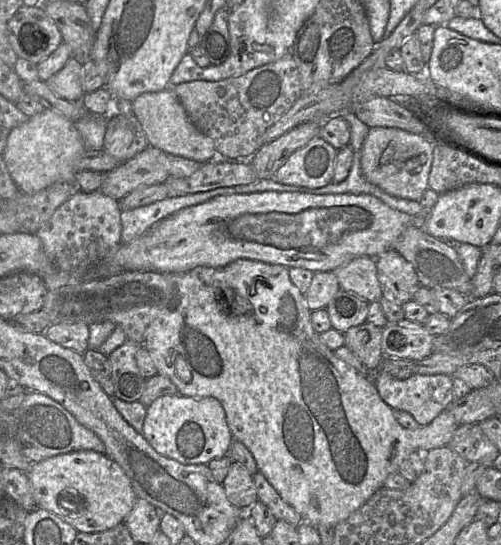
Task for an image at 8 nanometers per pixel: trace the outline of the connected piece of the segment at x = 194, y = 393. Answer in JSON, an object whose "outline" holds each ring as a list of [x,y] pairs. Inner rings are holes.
{"outline":[[[238,259],[223,267],[199,266],[188,272],[173,274],[175,302],[171,307],[162,310],[144,333],[143,347],[149,352],[156,366],[157,374],[170,379],[176,386],[178,394],[194,398],[213,397],[221,403],[233,439],[246,446],[256,461],[258,471],[262,473],[281,498],[300,514],[302,521],[314,527],[326,525],[334,528],[364,505],[375,492],[383,488],[387,477],[398,473],[399,466],[405,457],[413,452],[424,454],[432,449],[446,446],[459,427],[449,409],[444,409],[426,426],[420,426],[417,429],[402,427],[395,419],[393,409],[378,394],[370,378],[370,373],[364,374],[349,366],[321,341],[320,334],[312,326],[311,310],[309,310],[305,295],[290,280],[289,268],[252,259]],[[224,290],[239,300],[237,307],[240,313],[223,307],[220,296]],[[178,355],[184,358],[191,371],[192,379],[188,383],[182,381],[175,373],[175,357]]]}

